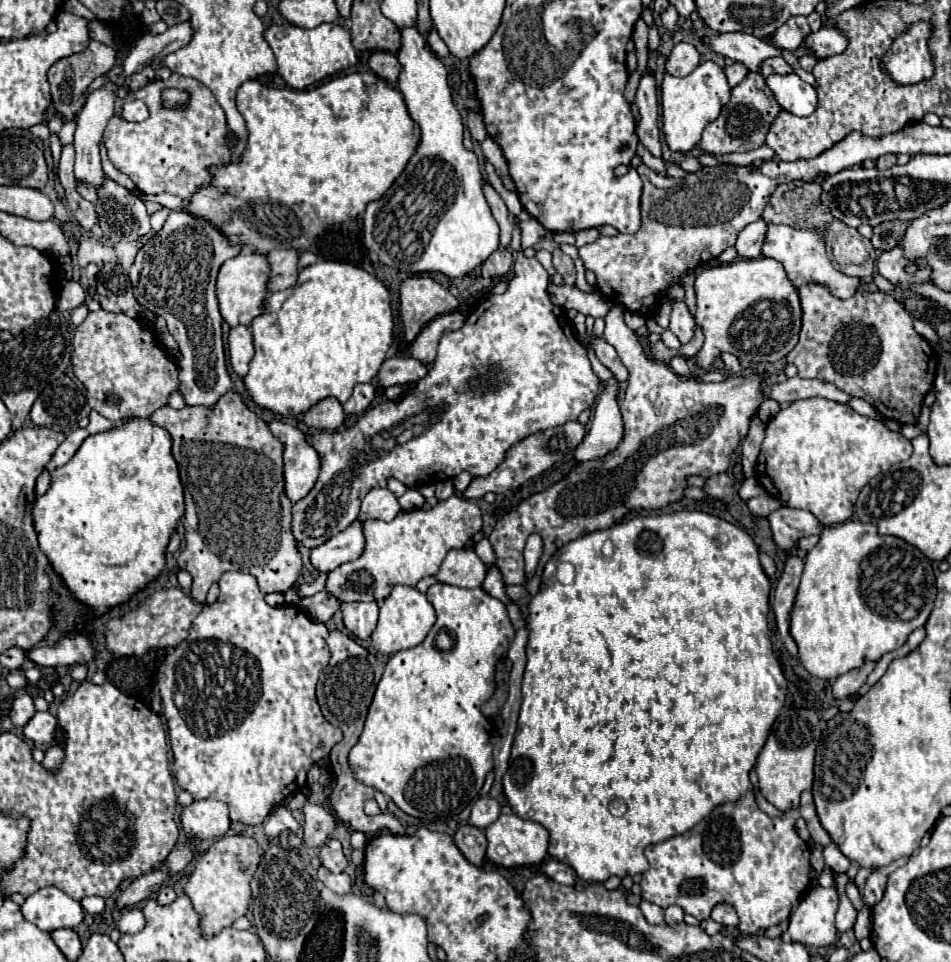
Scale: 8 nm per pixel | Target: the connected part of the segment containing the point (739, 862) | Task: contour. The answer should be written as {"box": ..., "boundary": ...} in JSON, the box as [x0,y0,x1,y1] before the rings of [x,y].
{"box":[641,790,809,934],"boundary":[[[749,790],[735,802],[725,802],[713,808],[709,816],[705,816],[697,826],[693,826],[687,834],[669,838],[661,844],[647,846],[645,856],[649,860],[649,870],[641,878],[641,898],[667,908],[677,904],[683,908],[685,914],[695,916],[699,922],[711,918],[711,910],[727,902],[739,914],[739,930],[741,934],[757,934],[767,930],[769,926],[779,924],[781,920],[789,918],[799,896],[809,888],[809,846],[799,838],[795,832],[795,820],[799,812],[789,810],[783,818],[771,818],[765,814],[757,802],[753,792]]]}

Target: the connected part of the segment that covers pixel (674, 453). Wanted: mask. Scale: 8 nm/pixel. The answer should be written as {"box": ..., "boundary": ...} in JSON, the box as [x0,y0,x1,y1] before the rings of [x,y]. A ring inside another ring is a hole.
{"box":[489,306,761,596],"boundary":[[[613,306],[605,316],[605,342],[611,344],[623,366],[629,370],[627,392],[619,402],[625,434],[619,446],[603,458],[577,464],[563,480],[543,492],[523,500],[497,520],[489,542],[497,554],[497,564],[505,584],[525,584],[533,596],[541,576],[525,576],[523,548],[531,534],[543,538],[541,572],[555,550],[567,542],[595,530],[611,528],[623,516],[637,510],[659,510],[685,498],[687,478],[695,474],[715,476],[727,472],[733,448],[747,436],[751,414],[759,408],[761,376],[729,376],[725,382],[681,380],[671,368],[647,358],[635,332],[623,322],[621,306]]]}

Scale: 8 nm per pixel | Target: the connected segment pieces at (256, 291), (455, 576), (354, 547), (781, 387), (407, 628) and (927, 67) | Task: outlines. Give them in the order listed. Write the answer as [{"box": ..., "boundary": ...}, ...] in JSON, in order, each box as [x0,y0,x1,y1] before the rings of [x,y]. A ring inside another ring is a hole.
[{"box":[217,254,271,328],"boundary":[[[239,254],[227,260],[217,276],[217,300],[223,320],[235,328],[239,324],[249,326],[253,318],[265,312],[265,302],[269,298],[269,282],[271,282],[271,266],[265,254]]]},{"box":[437,548,485,588],"boundary":[[[471,548],[451,550],[443,560],[437,580],[443,584],[453,584],[459,588],[479,588],[485,580],[485,564],[479,562]]]},{"box":[309,520,363,574],"boundary":[[[355,520],[345,532],[339,532],[323,546],[313,548],[309,560],[319,572],[327,574],[335,570],[339,564],[359,558],[361,552],[363,552],[363,522]]]},{"box":[767,376,851,402],"boundary":[[[799,376],[789,378],[787,382],[779,384],[771,384],[771,388],[767,390],[767,398],[771,400],[803,400],[803,398],[815,398],[815,396],[823,396],[827,400],[835,400],[835,402],[849,402],[851,396],[843,394],[837,386],[831,386],[829,382],[821,382],[821,380],[803,380]]]},{"box":[371,586,435,654],"boundary":[[[395,586],[393,592],[381,604],[379,624],[371,636],[371,644],[381,654],[395,654],[399,650],[407,650],[421,644],[433,624],[435,624],[435,610],[433,604],[427,600],[427,596],[411,586]]]},{"box":[883,20,935,86],"boundary":[[[921,20],[899,34],[883,58],[883,70],[899,86],[917,84],[933,76],[935,66],[929,54],[933,22]]]}]

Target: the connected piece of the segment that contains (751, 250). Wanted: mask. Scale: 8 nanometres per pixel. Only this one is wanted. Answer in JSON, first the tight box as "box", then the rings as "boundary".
{"box":[735,218,767,258],"boundary":[[[759,218],[757,222],[751,222],[749,226],[745,226],[735,242],[735,250],[737,256],[741,258],[759,258],[761,256],[761,246],[763,246],[763,238],[767,232],[767,224],[763,218]]]}

